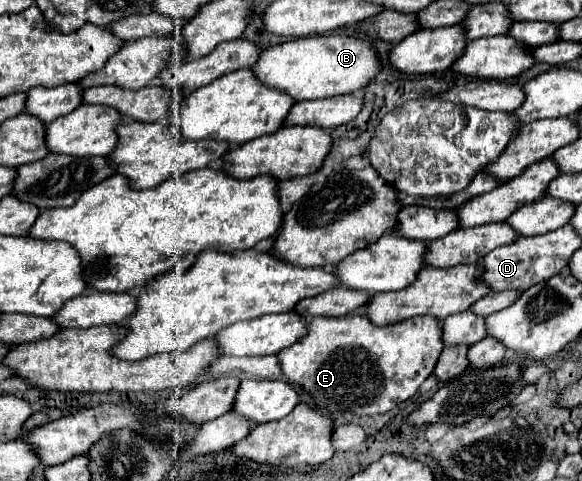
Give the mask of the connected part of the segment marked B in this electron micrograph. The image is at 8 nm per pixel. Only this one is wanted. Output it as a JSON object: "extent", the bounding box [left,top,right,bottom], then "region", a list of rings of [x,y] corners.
{"extent":[252,35,378,101],"region":[[[344,35],[300,37],[264,49],[252,65],[254,77],[270,89],[278,89],[296,101],[322,99],[358,91],[370,83],[378,73],[376,51],[370,41]]]}

